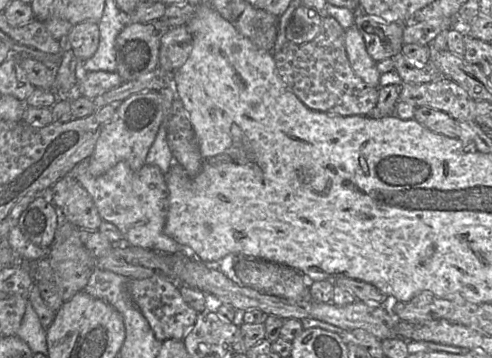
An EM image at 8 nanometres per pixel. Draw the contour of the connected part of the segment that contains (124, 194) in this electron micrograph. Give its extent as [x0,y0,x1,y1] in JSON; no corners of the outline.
[70,159,188,253]

